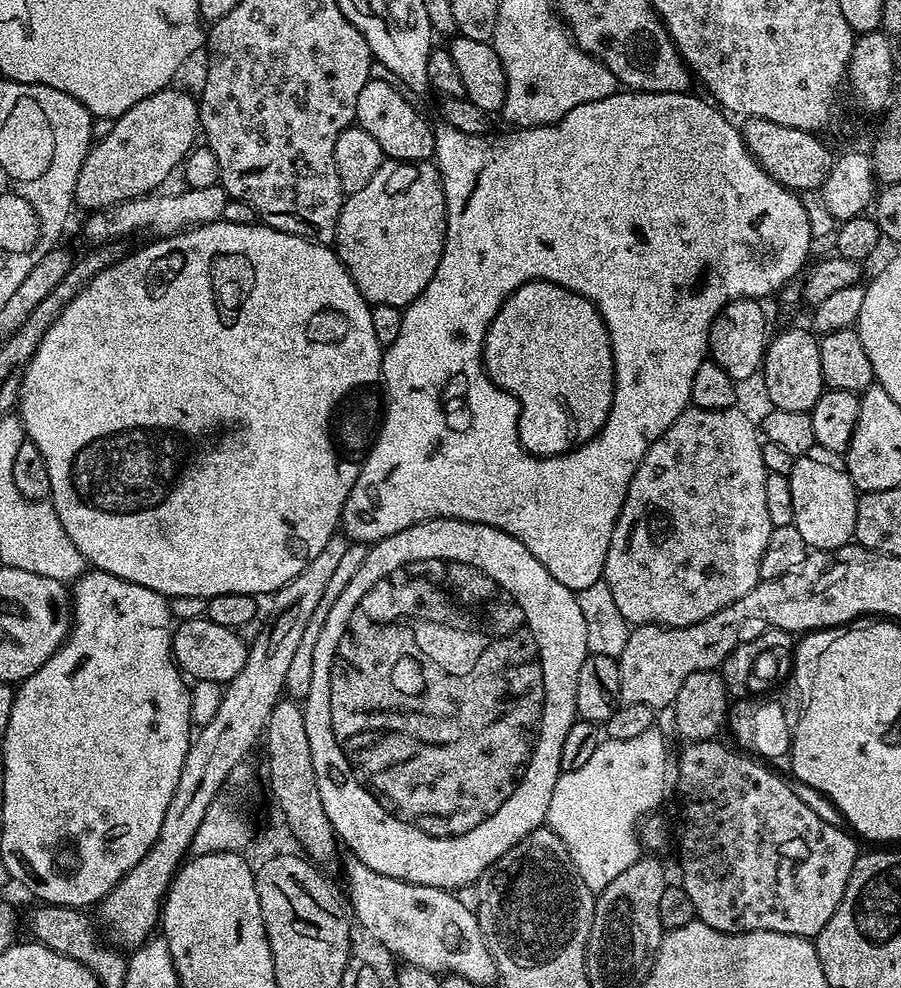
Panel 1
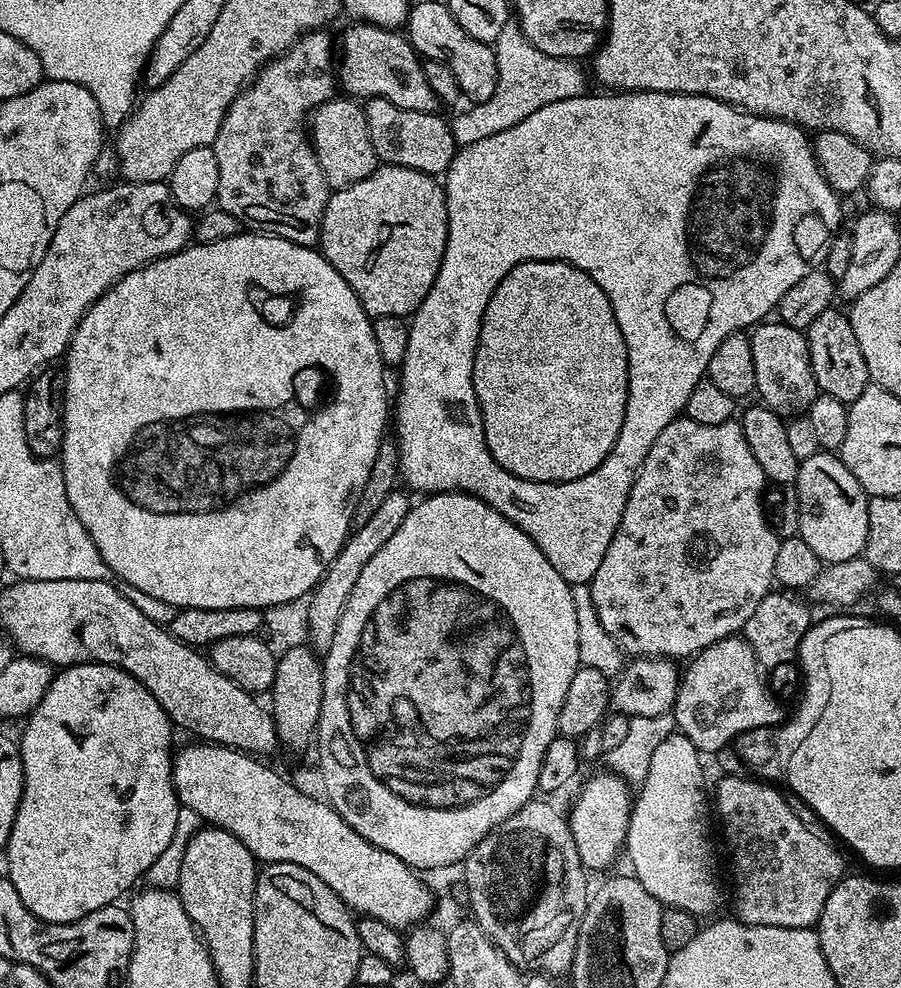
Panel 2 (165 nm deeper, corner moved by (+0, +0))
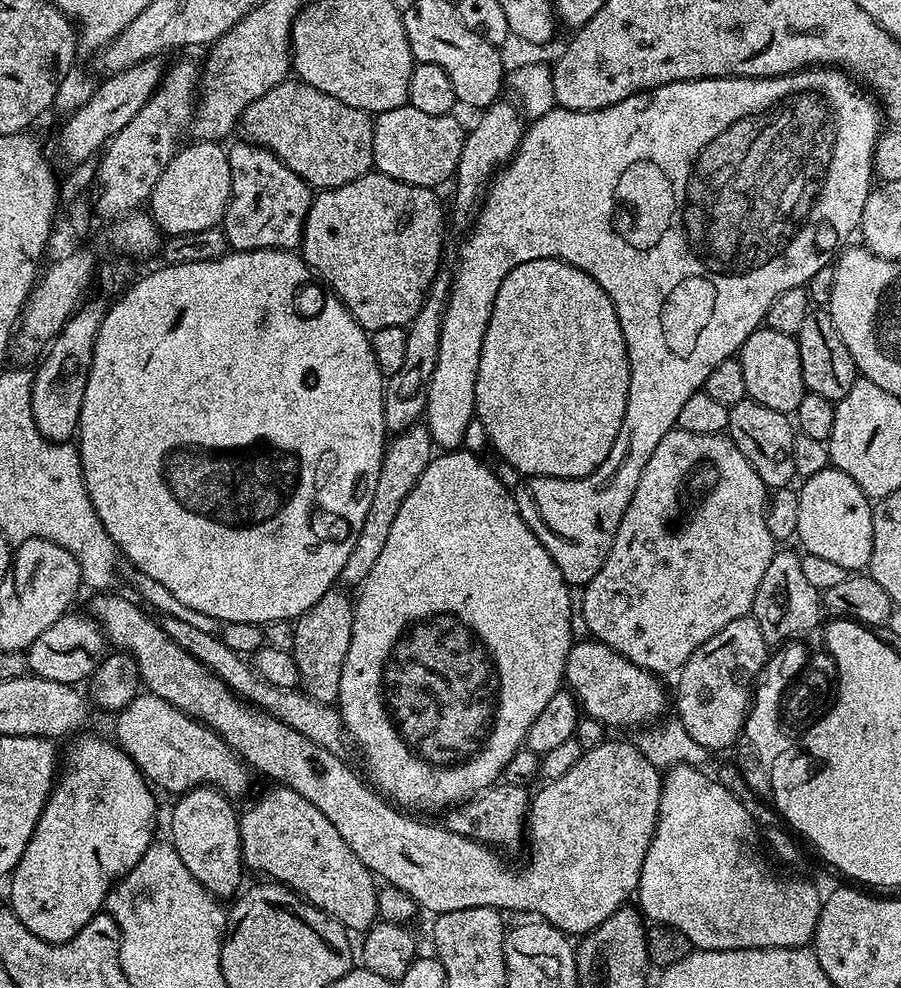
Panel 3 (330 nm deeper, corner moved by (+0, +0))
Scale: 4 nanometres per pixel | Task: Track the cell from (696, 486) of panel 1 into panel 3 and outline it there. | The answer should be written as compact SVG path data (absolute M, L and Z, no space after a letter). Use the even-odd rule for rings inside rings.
M673 428L666 434L666 438L662 438L662 442L658 442L654 454L650 454L650 462L646 462L646 470L642 470L642 478L638 478L634 498L630 498L630 506L626 506L626 514L622 514L622 522L618 526L602 570L594 574L589 584L583 585L584 593L579 599L582 602L584 628L592 631L589 633L600 643L610 646L615 652L637 664L639 668L645 668L647 672L679 673L680 667L687 662L690 654L694 654L694 650L698 650L698 646L702 646L702 642L714 638L714 634L718 634L722 626L730 626L734 618L751 613L758 582L762 582L762 574L766 574L766 566L770 566L772 557L778 551L777 541L772 539L770 530L766 526L765 507L766 489L762 478L758 478L754 466L746 462L742 450L738 450L738 446L734 446L734 442L729 440L727 435L690 434L681 428Z

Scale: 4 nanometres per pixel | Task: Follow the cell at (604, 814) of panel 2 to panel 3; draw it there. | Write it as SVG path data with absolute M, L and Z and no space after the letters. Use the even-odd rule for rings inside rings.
M96 594L92 600L92 609L90 614L98 623L98 626L103 629L105 637L113 649L123 650L129 656L133 656L138 662L138 670L140 671L140 678L143 687L149 693L158 698L162 698L166 702L170 702L178 710L188 713L193 716L200 723L205 724L206 727L212 729L214 732L219 732L224 741L227 742L228 747L236 753L237 757L249 769L261 772L264 776L269 776L269 781L275 782L281 788L289 788L294 790L294 794L302 794L302 798L306 798L306 802L311 802L313 806L318 806L318 810L322 810L322 814L326 814L326 818L330 818L330 823L336 827L338 834L342 834L342 838L346 842L346 846L350 846L350 850L354 850L354 854L358 854L358 858L369 870L372 871L373 877L379 878L385 885L397 888L398 890L406 890L406 894L410 894L410 898L414 898L414 902L424 911L424 908L431 914L439 914L443 912L450 912L456 910L466 910L472 907L490 907L494 909L508 912L533 912L533 917L539 918L545 924L553 924L559 932L563 932L569 938L583 938L588 932L592 932L598 926L602 926L602 922L606 922L606 918L610 918L610 914L617 912L619 908L625 907L629 903L628 900L633 899L634 893L640 886L640 875L642 874L642 862L646 858L646 850L652 841L652 835L656 829L658 822L658 806L660 805L660 785L662 783L662 772L657 765L651 764L644 755L636 749L635 743L624 740L612 740L612 738L605 739L602 746L594 746L584 751L582 758L578 758L578 762L567 772L562 774L562 778L557 780L547 781L543 785L544 789L540 793L531 797L528 805L528 818L526 821L526 849L528 848L528 865L525 868L515 868L512 864L507 864L504 860L499 860L495 856L497 853L493 851L489 845L479 844L476 840L466 838L462 834L454 834L446 826L440 828L436 824L423 824L420 820L415 820L415 815L405 814L399 807L393 806L381 793L373 790L367 783L366 785L360 781L360 776L348 764L343 764L340 761L341 757L337 753L326 750L322 746L318 746L314 742L310 742L310 738L306 738L302 734L298 734L298 730L290 730L290 726L286 726L282 722L278 722L274 717L268 715L266 712L257 710L253 705L245 702L235 692L227 687L219 678L214 675L210 669L202 662L198 662L186 650L182 650L182 646L178 646L178 642L174 642L174 638L170 638L164 633L163 627L159 623L156 624L147 616L149 613L135 599L127 600L124 596L108 596L112 594Z

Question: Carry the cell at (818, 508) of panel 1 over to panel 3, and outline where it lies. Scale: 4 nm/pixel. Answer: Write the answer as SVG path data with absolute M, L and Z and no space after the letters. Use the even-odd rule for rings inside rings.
M831 466L818 470L818 474L803 477L798 491L798 526L795 539L800 540L807 554L818 554L842 566L850 574L867 569L872 553L874 526L872 504L864 491L842 470Z

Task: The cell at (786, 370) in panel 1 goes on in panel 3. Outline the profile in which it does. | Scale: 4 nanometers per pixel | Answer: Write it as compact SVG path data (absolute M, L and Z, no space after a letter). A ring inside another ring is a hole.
M767 326L755 328L740 347L738 359L746 378L747 399L756 400L762 406L770 406L770 410L795 413L806 391L802 378L800 342L795 335Z

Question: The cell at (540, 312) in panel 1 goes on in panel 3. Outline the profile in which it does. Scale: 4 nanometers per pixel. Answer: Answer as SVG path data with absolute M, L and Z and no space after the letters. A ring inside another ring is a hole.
M535 260L522 262L522 266L514 266L506 278L498 286L498 294L494 298L494 306L490 314L490 322L486 326L486 338L482 338L482 350L478 358L478 378L476 379L476 414L478 424L484 427L490 443L496 452L521 477L553 476L563 480L577 480L597 472L612 454L614 438L618 438L618 430L622 430L622 418L626 414L626 398L630 386L630 370L628 369L628 351L626 338L622 334L622 326L618 322L618 314L614 310L614 302L582 269L570 266L561 260Z

